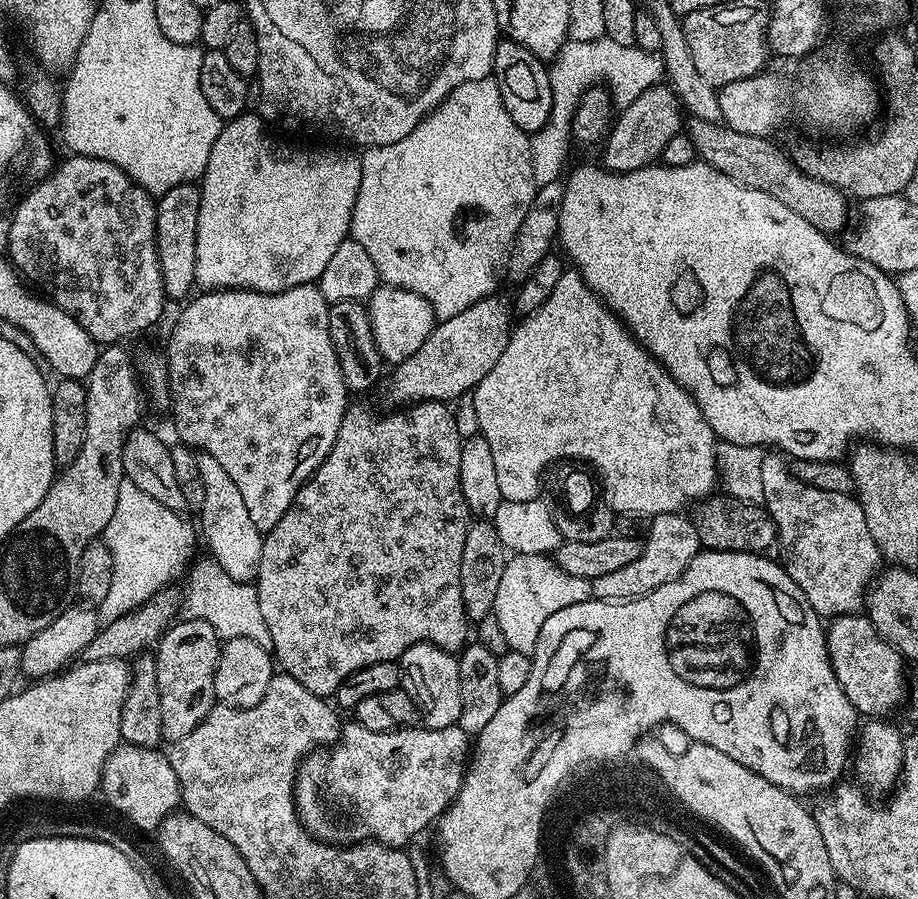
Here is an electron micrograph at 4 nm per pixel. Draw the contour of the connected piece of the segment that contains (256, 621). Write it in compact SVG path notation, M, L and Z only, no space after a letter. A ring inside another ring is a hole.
M199 560L187 569L183 577L185 580L184 584L182 583L179 607L183 619L210 622L210 626L214 626L217 635L224 640L250 638L250 642L258 642L258 646L271 649L270 631L266 628L265 619L262 618L255 583L235 581L222 570L222 566L218 566L216 560Z

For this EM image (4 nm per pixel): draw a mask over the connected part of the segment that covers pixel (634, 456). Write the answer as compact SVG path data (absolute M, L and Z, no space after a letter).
M575 270L564 271L562 278L558 278L554 290L550 290L550 298L542 302L538 311L523 317L513 327L510 342L506 350L502 350L502 358L498 358L494 370L490 370L490 374L486 374L486 378L482 378L482 382L476 384L470 396L471 400L472 412L476 415L477 426L480 427L477 428L479 435L484 436L486 442L490 444L490 453L493 454L495 473L498 478L498 489L501 490L503 499L509 505L537 499L541 495L540 475L543 474L544 467L554 463L555 460L564 459L572 460L568 462L585 460L586 463L596 467L595 475L602 481L604 500L616 514L629 512L632 516L651 518L667 512L680 512L691 500L700 502L713 495L715 488L712 487L716 482L718 484L716 457L718 437L706 422L696 399L641 346L636 337L628 331L623 320L593 292L591 286Z

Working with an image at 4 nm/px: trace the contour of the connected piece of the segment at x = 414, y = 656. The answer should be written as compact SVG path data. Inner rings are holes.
M420 642L412 645L398 661L401 670L401 687L414 701L423 727L445 729L459 723L461 716L461 683L459 681L459 659L440 647Z

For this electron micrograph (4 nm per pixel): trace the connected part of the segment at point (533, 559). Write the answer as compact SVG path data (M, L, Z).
M516 554L505 563L491 615L498 618L498 626L502 626L511 651L531 654L536 649L538 634L542 634L542 622L546 622L550 614L558 614L558 610L566 606L591 599L592 581L566 574L551 555Z

